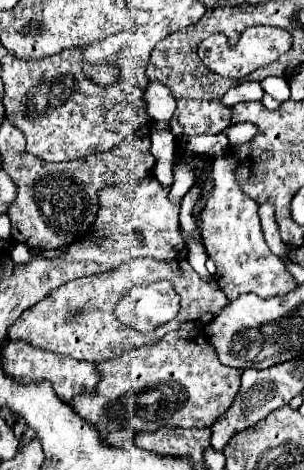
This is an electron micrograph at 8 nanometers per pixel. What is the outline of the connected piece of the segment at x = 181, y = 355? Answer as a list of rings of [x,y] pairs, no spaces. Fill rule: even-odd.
[[[200,329],[192,331],[172,331],[166,333],[162,339],[156,339],[154,343],[146,343],[140,349],[126,351],[124,355],[110,359],[106,363],[98,363],[98,369],[102,371],[102,381],[96,387],[94,395],[78,395],[74,399],[76,413],[98,427],[100,433],[114,431],[118,427],[134,427],[136,431],[156,431],[158,427],[210,427],[222,411],[230,407],[234,401],[238,389],[240,389],[240,375],[242,369],[226,367],[218,361],[214,347],[206,343],[206,335],[200,333]]]

